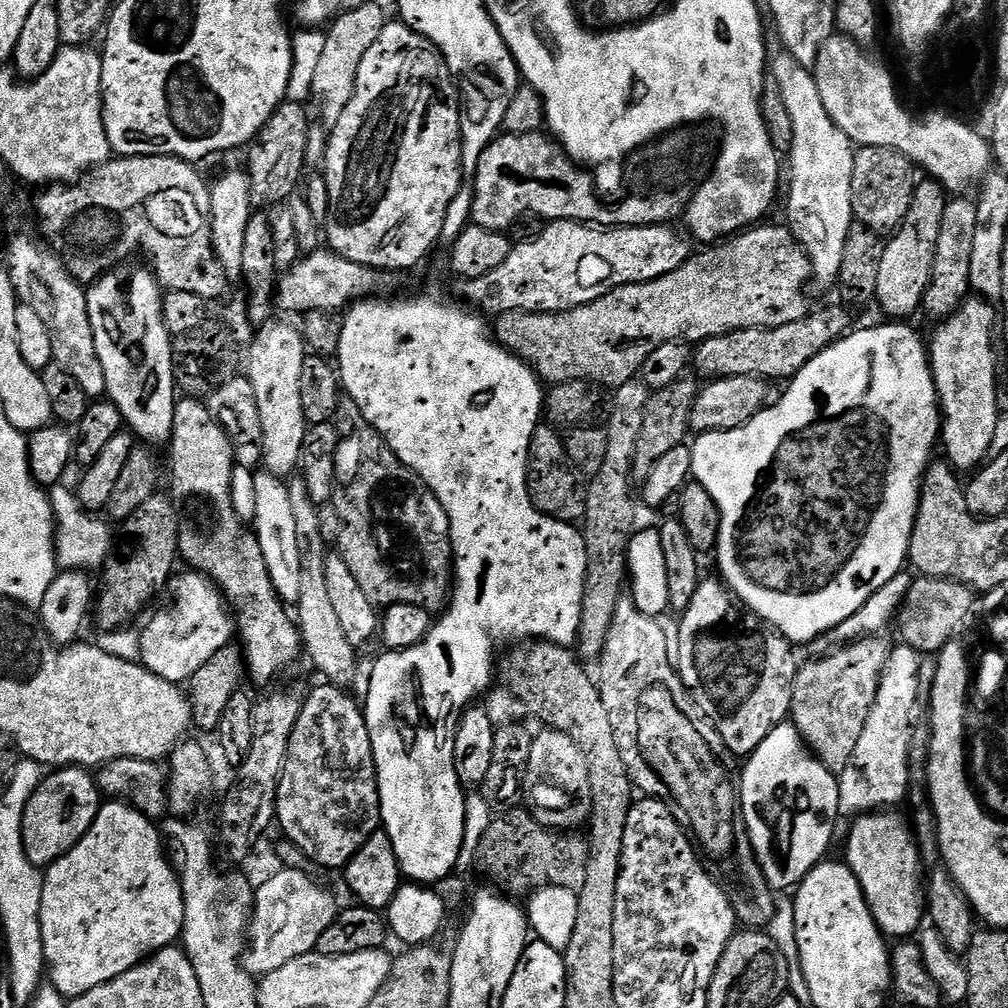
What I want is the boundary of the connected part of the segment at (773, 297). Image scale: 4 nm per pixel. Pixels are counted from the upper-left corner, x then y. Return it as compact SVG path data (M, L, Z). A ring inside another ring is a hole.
M769 222L761 223L759 226L753 226L731 238L725 239L723 242L717 242L711 246L705 247L704 252L700 252L697 254L689 255L688 261L684 263L682 266L678 266L678 270L670 270L670 274L666 274L662 278L654 278L650 282L638 282L637 284L623 284L622 286L618 286L614 290L610 290L605 296L602 298L598 298L594 302L590 302L589 304L583 304L582 306L578 306L577 308L571 308L570 310L566 310L565 312L502 312L499 313L495 317L494 320L494 339L497 344L500 344L504 347L505 350L511 352L512 355L516 356L520 360L524 361L525 364L528 365L529 368L532 369L533 372L536 373L537 376L540 377L541 381L545 385L551 386L554 384L569 384L571 380L589 380L592 384L599 384L608 390L615 390L617 388L622 387L624 383L628 383L631 380L637 379L640 375L640 367L642 366L642 362L646 362L646 358L650 358L650 354L654 354L654 350L658 350L658 346L662 346L666 342L674 342L675 340L681 342L699 342L702 340L709 340L710 338L714 338L715 336L721 336L722 334L726 334L727 332L737 332L738 330L742 330L743 328L777 328L778 326L786 326L790 322L798 322L799 320L805 319L809 315L810 307L808 308L808 280L810 284L810 277L812 276L812 267L810 266L810 262L808 261L808 256L804 252L804 248L792 237L792 233L788 231L787 227L781 226L780 228L776 224L768 224Z

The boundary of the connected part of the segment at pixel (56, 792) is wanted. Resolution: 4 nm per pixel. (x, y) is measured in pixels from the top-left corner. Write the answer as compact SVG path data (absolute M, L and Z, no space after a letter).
M69 766L50 774L41 779L23 812L23 848L31 864L41 870L82 839L102 806L102 794L87 769Z

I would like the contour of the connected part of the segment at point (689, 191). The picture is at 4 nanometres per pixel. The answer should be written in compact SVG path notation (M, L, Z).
M677 130L667 133L651 144L636 149L623 161L624 193L613 204L600 204L600 196L592 185L583 167L577 166L563 148L551 135L543 131L530 134L497 135L492 145L482 155L478 166L474 169L476 184L472 188L471 223L482 226L491 232L504 232L519 216L533 212L541 216L544 222L557 220L575 220L578 224L599 226L601 228L639 228L641 226L664 226L669 222L679 221L688 211L688 203L694 198L696 191L710 175L710 156L708 148L700 144L696 148L696 136L692 130Z

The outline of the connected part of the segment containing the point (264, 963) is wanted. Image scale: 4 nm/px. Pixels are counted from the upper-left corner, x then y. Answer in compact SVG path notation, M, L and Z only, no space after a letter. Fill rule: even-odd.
M281 867L279 871L280 872L274 873L273 876L270 877L269 880L261 886L261 888L259 885L259 887L255 889L256 907L252 909L250 939L246 945L246 951L242 963L244 965L245 970L247 970L247 972L252 973L253 977L256 978L262 978L263 976L265 976L267 972L273 972L274 970L278 970L278 966L286 966L286 962L294 962L294 958L298 958L299 956L305 956L307 952L316 951L316 943L318 942L318 938L322 938L322 934L325 932L326 928L330 926L332 923L334 923L337 916L339 916L342 911L341 905L336 905L335 898L332 897L331 894L328 893L322 885L315 884L315 882L307 876L307 871L301 870L299 868L286 867Z

